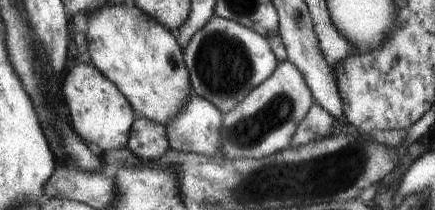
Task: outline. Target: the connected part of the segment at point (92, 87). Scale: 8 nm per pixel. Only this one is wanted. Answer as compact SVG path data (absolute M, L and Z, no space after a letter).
M79 61L62 77L62 100L69 110L69 118L74 131L95 149L101 152L125 148L129 140L129 130L135 122L135 112L123 93L97 69Z

